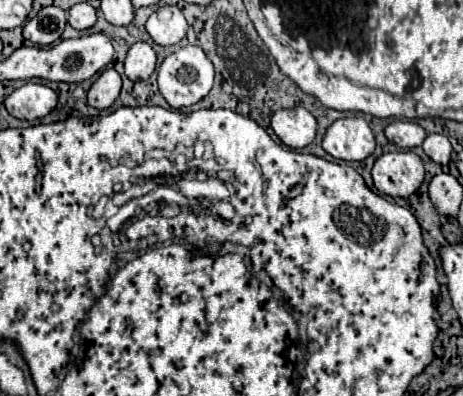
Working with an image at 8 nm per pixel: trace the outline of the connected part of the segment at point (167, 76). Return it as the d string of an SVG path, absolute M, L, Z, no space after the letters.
M196 45L182 47L176 53L168 55L158 69L158 89L160 89L162 97L168 101L168 105L174 109L184 109L184 107L198 103L200 99L204 99L210 93L212 83L214 83L212 61Z

